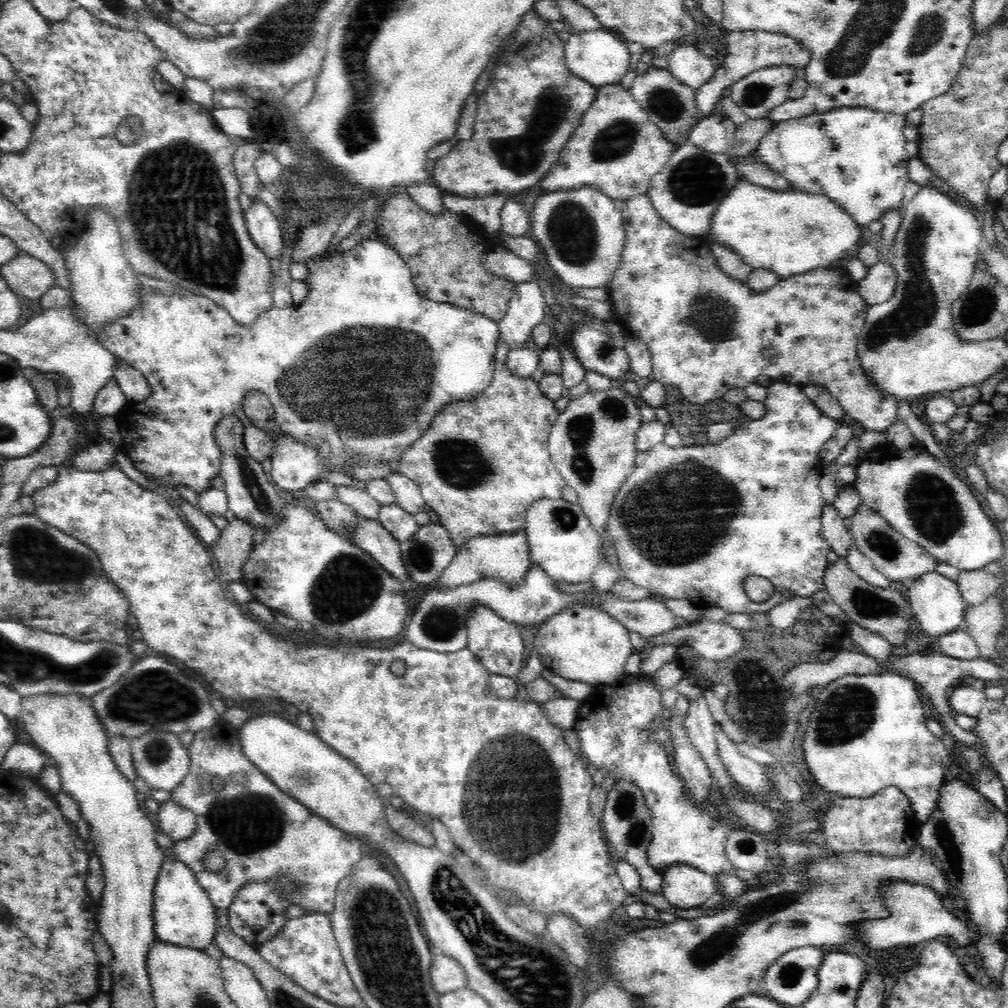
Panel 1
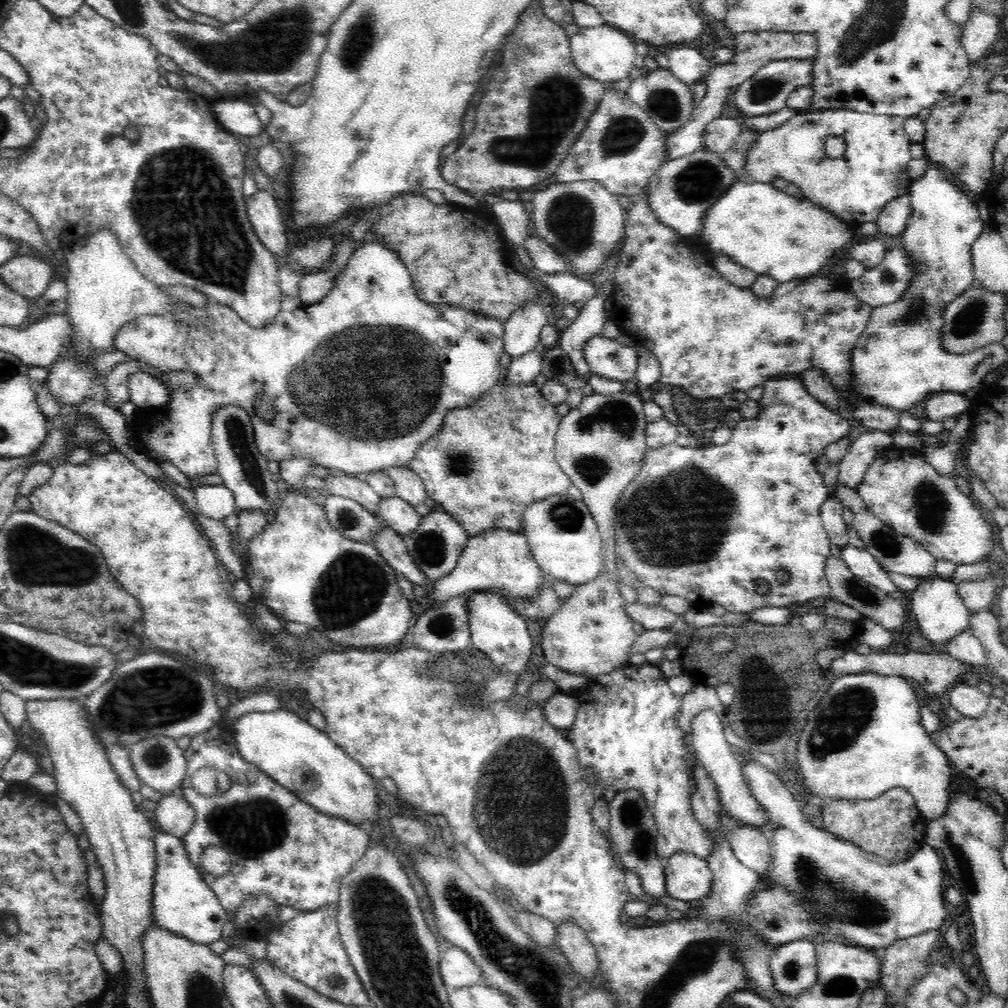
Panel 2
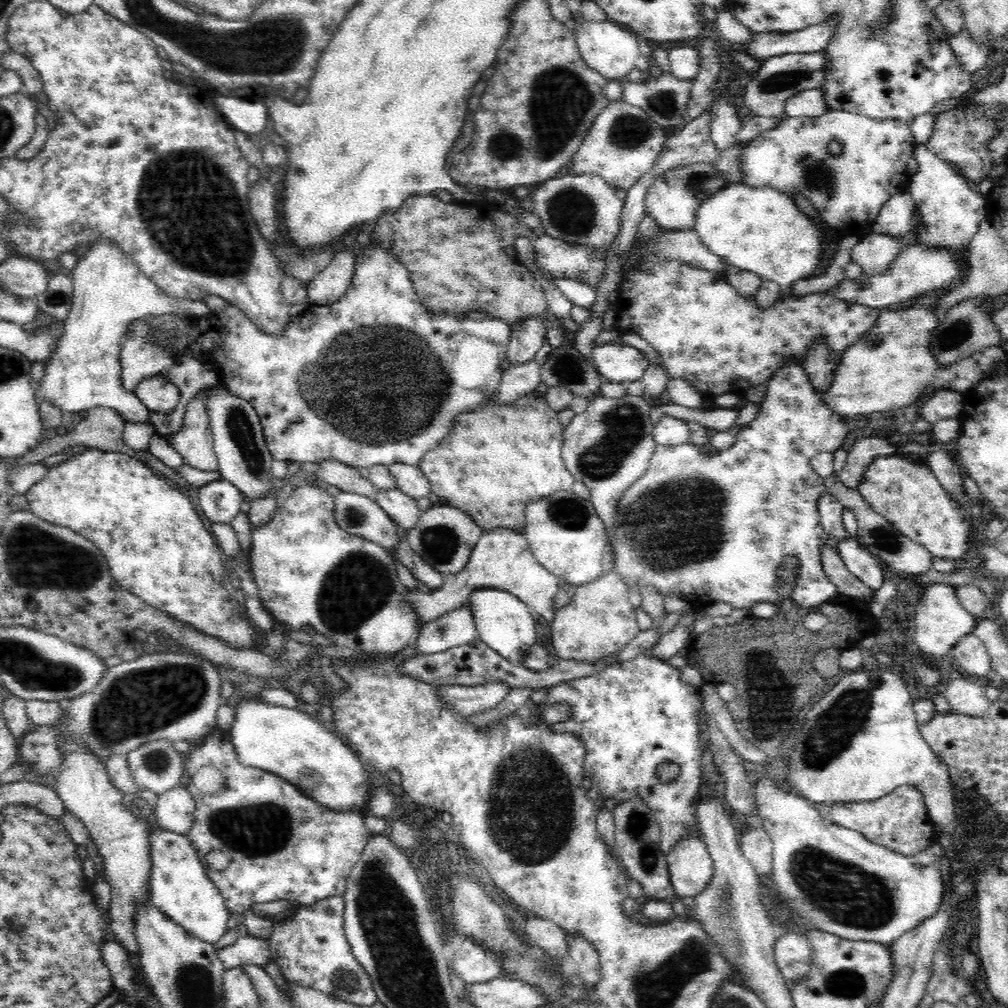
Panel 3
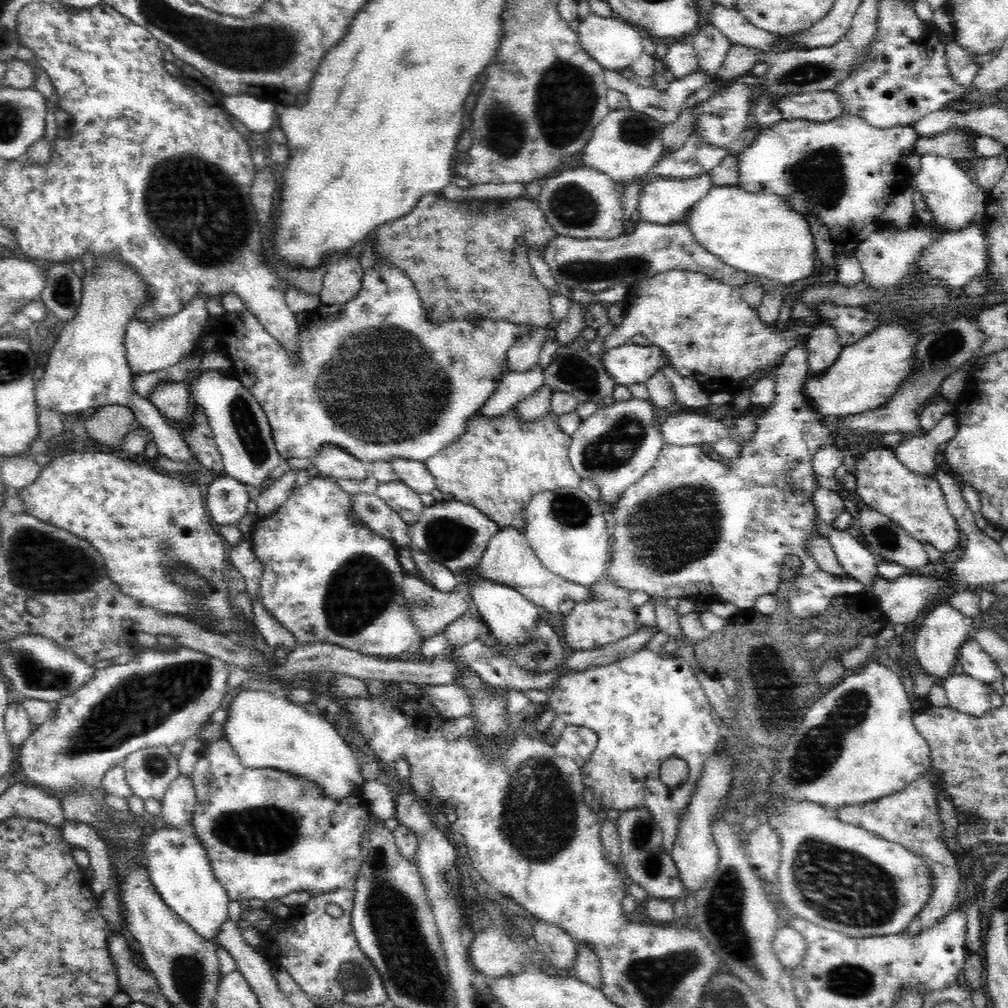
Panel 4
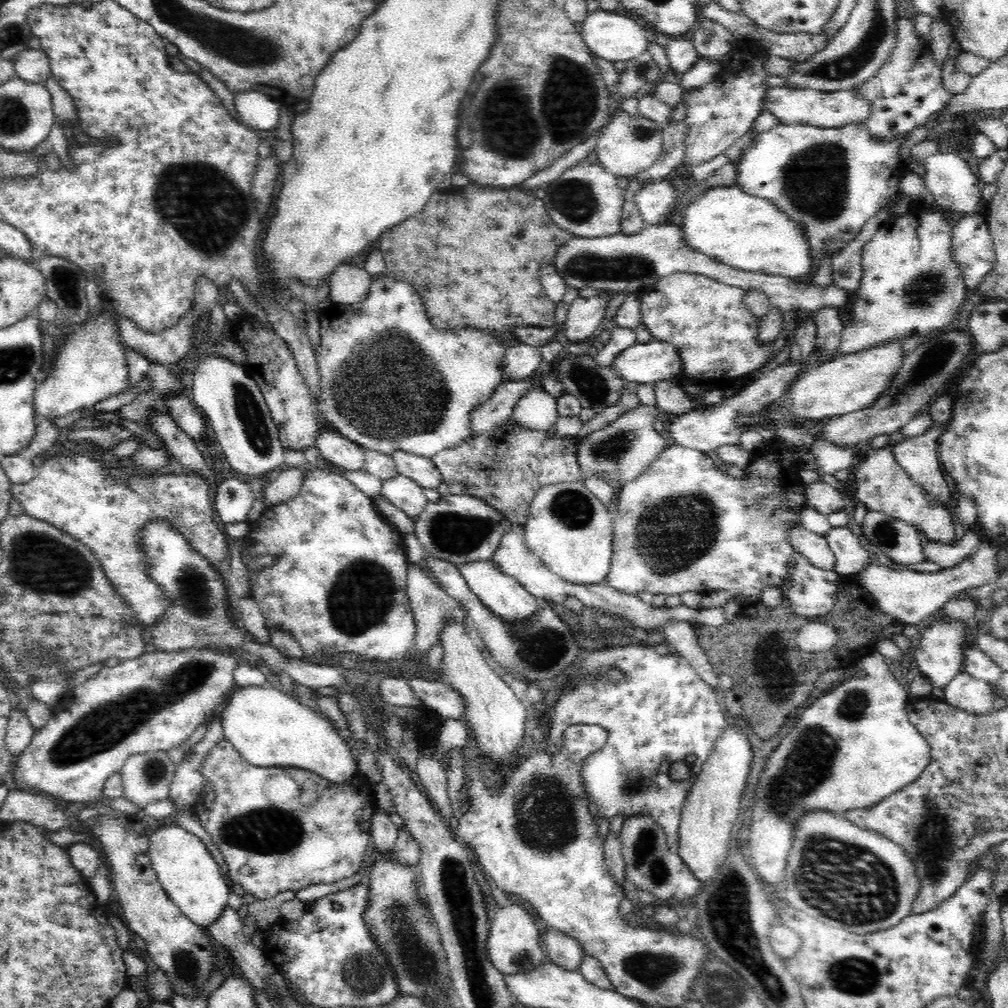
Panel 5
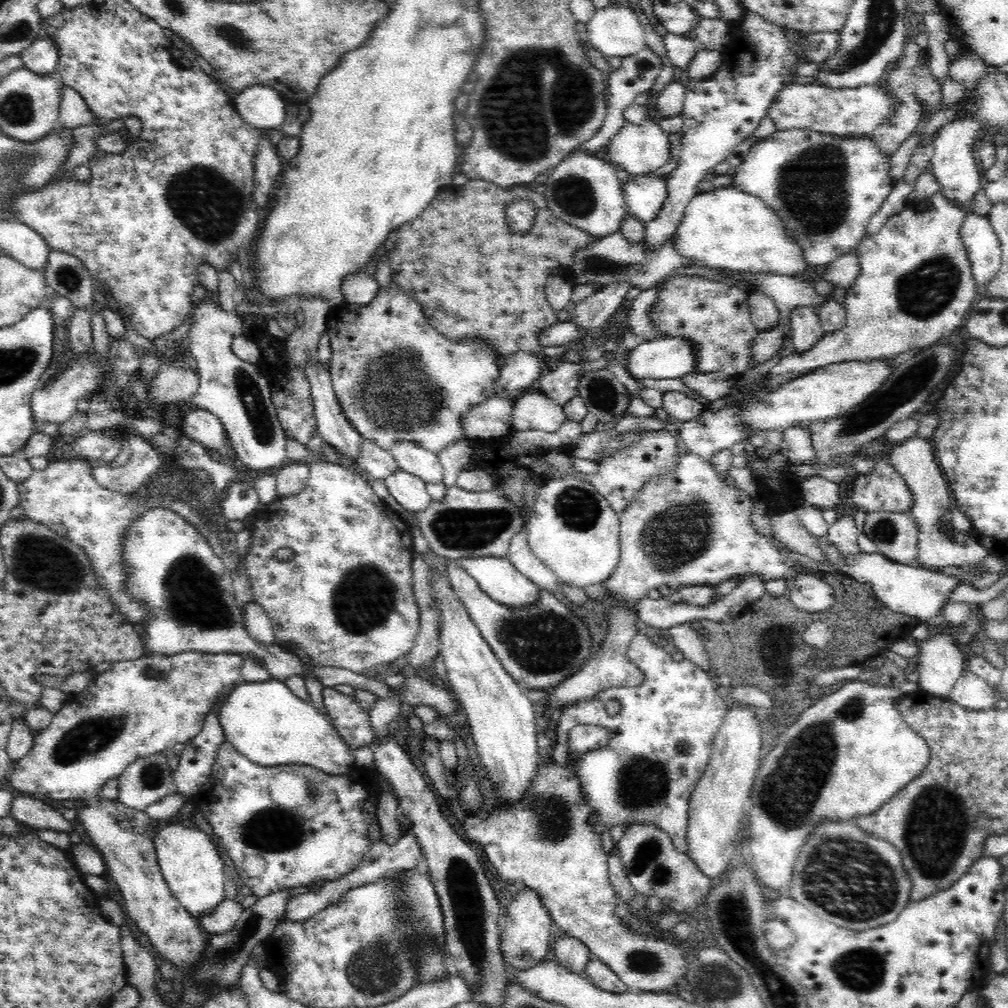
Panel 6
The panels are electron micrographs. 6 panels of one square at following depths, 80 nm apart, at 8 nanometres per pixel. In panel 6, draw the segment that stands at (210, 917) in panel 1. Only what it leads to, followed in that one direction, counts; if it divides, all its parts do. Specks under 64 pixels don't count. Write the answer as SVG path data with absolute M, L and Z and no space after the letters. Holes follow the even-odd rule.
M183 823L173 824L164 827L157 831L154 836L154 842L156 847L156 859L158 859L158 865L160 865L160 871L170 887L170 891L174 894L174 897L184 905L191 915L200 918L202 915L210 914L218 903L224 900L224 865L226 858L222 854L222 851L217 846L216 838L209 831L202 830L196 825L185 826Z

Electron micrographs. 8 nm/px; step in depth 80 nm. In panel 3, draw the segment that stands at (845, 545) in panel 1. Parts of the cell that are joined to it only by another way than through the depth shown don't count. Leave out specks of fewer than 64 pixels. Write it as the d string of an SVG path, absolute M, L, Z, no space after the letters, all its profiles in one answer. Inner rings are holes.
M828 491L820 495L818 501L819 519L829 534L831 543L847 539L850 534L843 523L844 505Z

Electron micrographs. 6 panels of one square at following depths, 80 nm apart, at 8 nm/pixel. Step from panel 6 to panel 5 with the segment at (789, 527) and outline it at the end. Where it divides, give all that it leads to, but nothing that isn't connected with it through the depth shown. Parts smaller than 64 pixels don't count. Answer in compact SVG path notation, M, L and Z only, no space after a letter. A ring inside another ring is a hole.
M794 523L787 530L787 538L796 552L805 556L815 567L832 571L835 554L825 536L806 530L800 523Z

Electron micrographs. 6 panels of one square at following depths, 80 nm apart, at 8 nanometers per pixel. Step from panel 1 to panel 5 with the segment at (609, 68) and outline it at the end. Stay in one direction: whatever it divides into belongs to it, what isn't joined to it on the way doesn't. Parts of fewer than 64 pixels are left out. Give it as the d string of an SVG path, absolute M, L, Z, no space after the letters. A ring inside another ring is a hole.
M598 8L590 12L579 24L579 32L593 55L600 55L602 59L610 62L627 61L636 58L639 54L646 51L650 37L644 26L637 19L628 15L628 13L618 13L606 11Z

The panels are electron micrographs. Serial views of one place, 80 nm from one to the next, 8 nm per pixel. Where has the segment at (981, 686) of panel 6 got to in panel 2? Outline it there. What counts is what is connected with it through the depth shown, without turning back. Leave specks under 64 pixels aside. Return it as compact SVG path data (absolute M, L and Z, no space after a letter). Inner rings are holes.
M956 683L948 690L948 700L952 708L958 710L964 717L979 717L984 714L991 696L986 696L977 686Z

